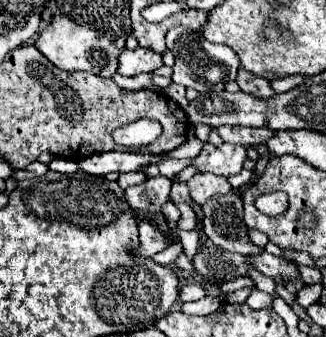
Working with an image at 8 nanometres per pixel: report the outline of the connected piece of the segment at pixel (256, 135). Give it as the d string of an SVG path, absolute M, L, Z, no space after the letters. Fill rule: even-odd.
M222 125L216 131L224 143L234 143L234 145L244 145L244 147L266 143L274 135L274 131L270 131L270 129L256 129L256 127L238 125Z

